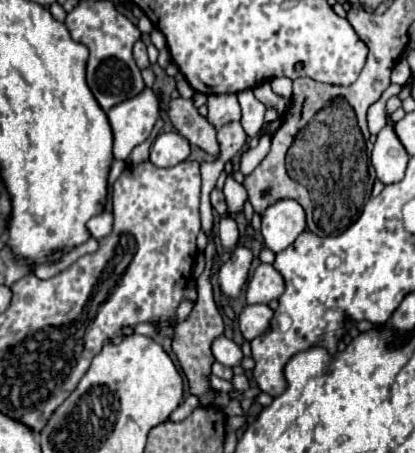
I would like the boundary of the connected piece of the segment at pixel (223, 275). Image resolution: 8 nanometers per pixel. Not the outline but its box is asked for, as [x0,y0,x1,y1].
[219,245,253,297]

